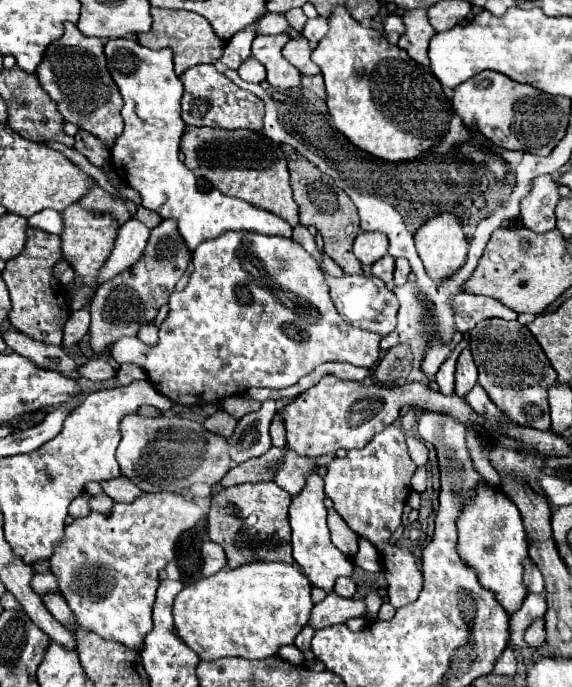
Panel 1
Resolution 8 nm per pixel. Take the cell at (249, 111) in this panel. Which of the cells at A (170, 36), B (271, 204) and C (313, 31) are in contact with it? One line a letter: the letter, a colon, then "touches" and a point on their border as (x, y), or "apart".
A: touches (195, 65)
B: touches (223, 128)
C: apart

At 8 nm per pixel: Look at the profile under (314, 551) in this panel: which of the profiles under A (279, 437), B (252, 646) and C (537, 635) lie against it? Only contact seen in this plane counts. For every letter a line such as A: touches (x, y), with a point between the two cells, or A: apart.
A: apart
B: touches (304, 573)
C: apart

